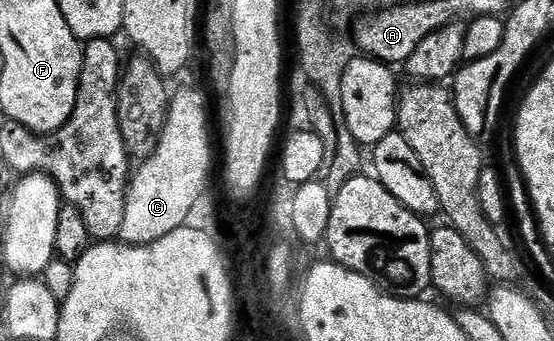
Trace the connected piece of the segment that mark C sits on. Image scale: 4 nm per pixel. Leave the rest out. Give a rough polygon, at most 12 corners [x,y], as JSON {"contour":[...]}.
{"contour":[[175,91],[131,177],[119,239],[180,229],[211,164],[204,98]]}

